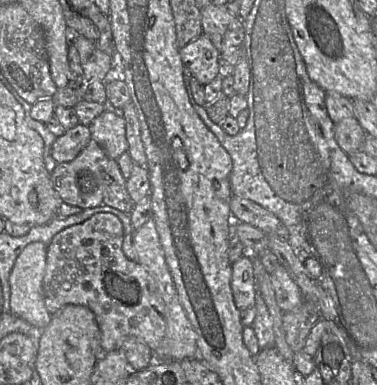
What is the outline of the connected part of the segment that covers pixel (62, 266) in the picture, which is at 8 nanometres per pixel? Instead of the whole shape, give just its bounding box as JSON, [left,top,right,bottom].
[45,212,166,353]

